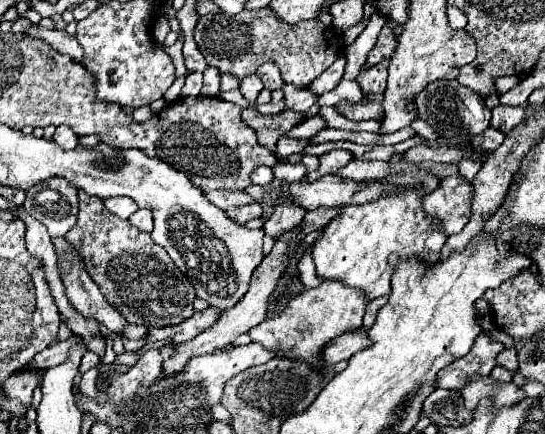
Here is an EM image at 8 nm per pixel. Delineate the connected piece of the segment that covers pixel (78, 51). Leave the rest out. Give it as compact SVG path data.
M33 25L26 33L45 40L52 48L61 54L69 55L72 60L80 63L83 58L83 50L75 37L71 37L65 30L46 30Z

